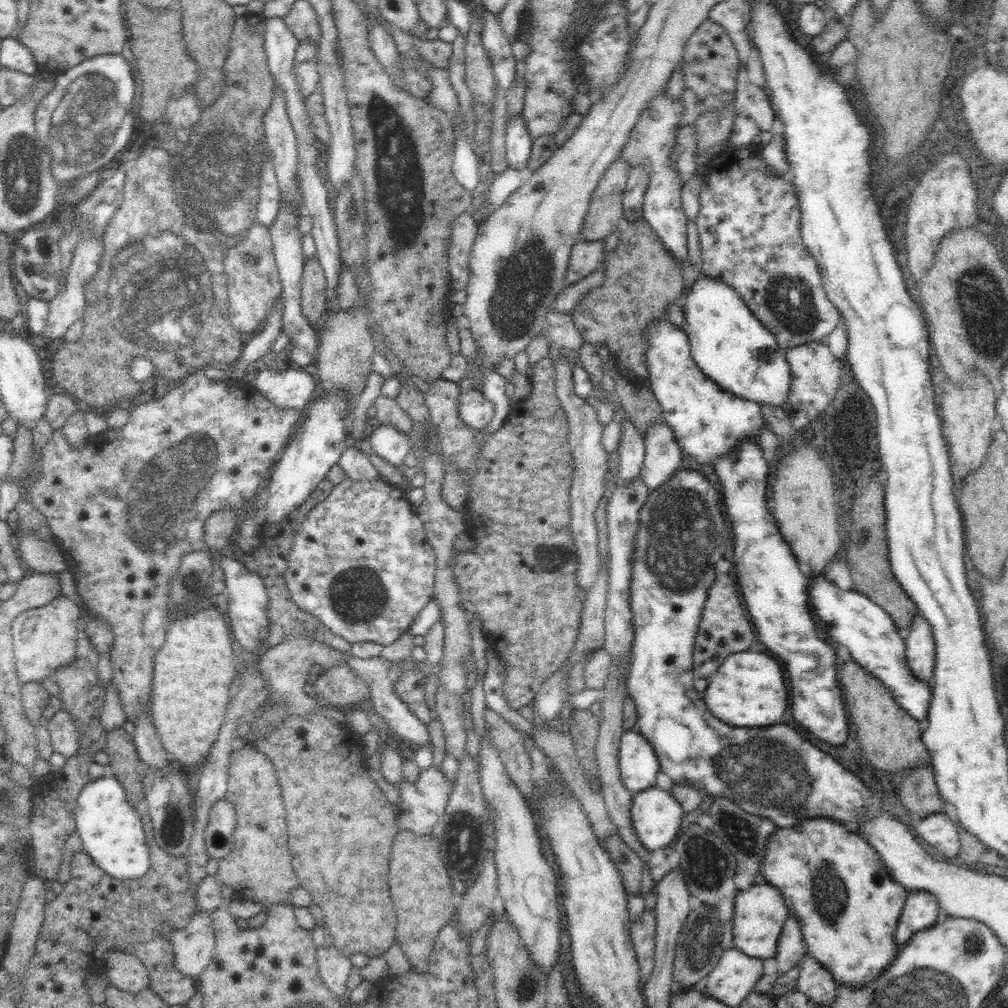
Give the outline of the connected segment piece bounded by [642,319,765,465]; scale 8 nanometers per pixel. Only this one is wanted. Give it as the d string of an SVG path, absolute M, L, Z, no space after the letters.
M666 319L662 322L652 322L648 326L648 334L642 338L646 338L646 343L648 343L646 364L649 387L660 403L663 419L673 430L684 453L687 452L690 456L696 458L700 464L710 462L714 465L722 455L733 451L733 448L737 447L742 441L756 439L762 423L765 422L759 408L760 405L752 402L752 400L744 400L732 395L718 386L712 379L709 379L692 358L688 336L684 330L674 326L672 322Z

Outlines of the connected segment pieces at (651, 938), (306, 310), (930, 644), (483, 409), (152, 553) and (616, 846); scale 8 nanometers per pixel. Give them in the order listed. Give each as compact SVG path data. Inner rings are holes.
M655 909L645 910L637 920L631 923L631 941L633 942L640 967L640 982L644 986L654 968L655 932L657 916Z
M317 256L305 261L301 281L301 315L316 325L326 310L326 276Z
M917 613L905 640L905 655L910 670L918 680L934 688L935 640L930 623Z
M474 388L463 390L458 397L458 414L463 423L473 429L484 429L495 415L494 404Z
M204 370L188 375L183 379L183 384L172 389L160 400L149 398L145 404L136 406L130 412L130 418L122 429L107 429L106 431L92 437L85 444L84 448L74 448L66 438L64 431L60 428L53 431L51 439L46 443L42 450L42 454L38 454L38 464L35 467L34 484L30 486L28 492L28 484L20 487L23 496L44 515L50 527L51 533L58 542L67 562L67 568L74 575L78 594L83 598L84 608L94 613L107 627L111 628L113 636L113 648L110 652L111 667L113 670L113 683L119 690L119 696L127 718L130 721L135 720L141 712L145 712L150 706L150 686L153 680L153 666L156 653L162 648L166 640L167 630L164 623L174 614L168 608L169 592L171 582L174 575L178 572L181 565L181 559L184 555L207 549L205 540L203 539L203 524L205 520L219 510L234 510L236 513L242 514L248 507L248 503L256 496L256 490L264 478L264 474L272 469L277 462L278 454L282 452L287 445L288 440L298 429L298 420L300 420L298 410L286 410L286 408L278 408L274 406L270 400L267 400L263 394L253 385L243 378L225 378L225 380L210 380L204 375ZM158 554L166 556L167 563L163 566L163 570L159 570L161 566L158 561Z
M618 833L611 834L603 847L620 871L626 895L636 898L641 893L642 866L644 864L642 858L621 839Z

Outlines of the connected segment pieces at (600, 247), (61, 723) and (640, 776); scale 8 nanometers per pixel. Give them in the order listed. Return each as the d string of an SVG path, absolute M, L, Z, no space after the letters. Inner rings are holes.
M607 238L578 242L573 246L572 257L568 266L566 285L574 285L599 270L604 259L604 246Z
M61 708L45 725L50 733L52 749L67 760L74 757L79 750L80 738L72 713Z
M637 729L622 733L619 770L624 786L633 797L657 784L658 772L661 772L660 762L654 748Z

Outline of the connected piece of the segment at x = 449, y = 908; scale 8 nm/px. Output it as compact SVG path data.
M402 829L392 843L388 885L397 916L395 940L399 941L413 974L418 977L423 977L429 967L429 956L438 933L458 911L453 882L439 848L439 831L420 836L411 830Z

